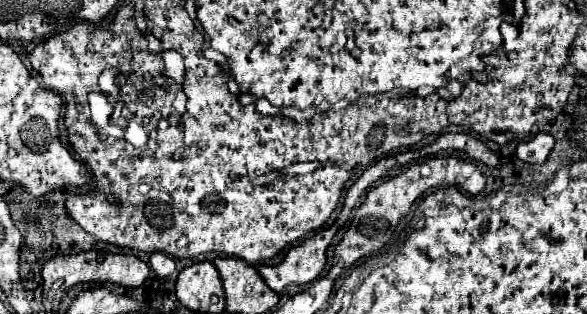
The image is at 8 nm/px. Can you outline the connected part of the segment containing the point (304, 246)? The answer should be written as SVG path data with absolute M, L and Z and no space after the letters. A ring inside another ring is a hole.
M357 179L357 181L349 187L347 197L345 197L345 203L343 203L343 209L341 209L341 213L339 213L339 217L337 217L337 221L335 221L333 225L329 225L327 229L315 233L313 237L305 239L303 243L291 247L291 249L285 253L285 257L283 257L283 261L281 261L279 265L261 265L261 267L259 267L261 277L265 279L265 283L267 283L275 293L281 293L283 287L287 287L287 285L291 285L291 283L299 283L299 285L311 283L311 281L315 281L315 279L321 275L321 271L323 271L323 267L325 267L325 263L327 263L327 255L325 255L325 251L327 251L327 247L329 247L333 235L335 235L337 229L345 223L345 219L349 217L351 209L353 209L355 203L359 201L359 195L361 195L369 185L371 185L371 183L361 183L361 181ZM359 191L361 191L361 193L359 193Z

